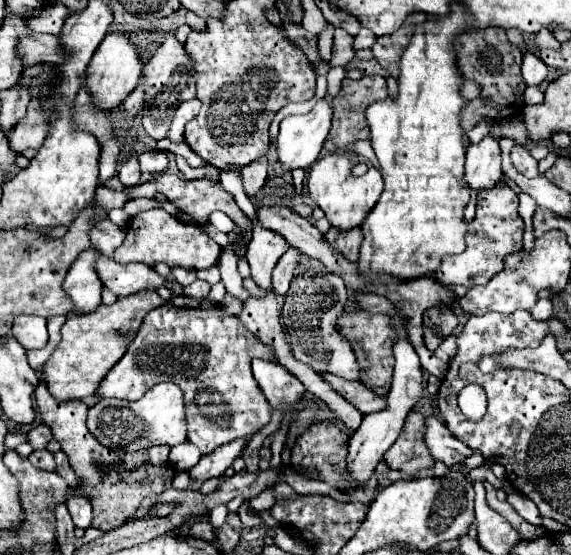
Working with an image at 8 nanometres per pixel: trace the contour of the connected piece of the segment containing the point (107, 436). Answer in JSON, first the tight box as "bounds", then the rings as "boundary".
{"bounds":[87,382,187,452],"boundary":[[[162,382],[153,386],[141,400],[101,400],[89,408],[87,426],[91,434],[109,450],[133,452],[159,444],[177,446],[187,440],[187,420],[185,420],[185,400],[181,388],[173,382]]]}

